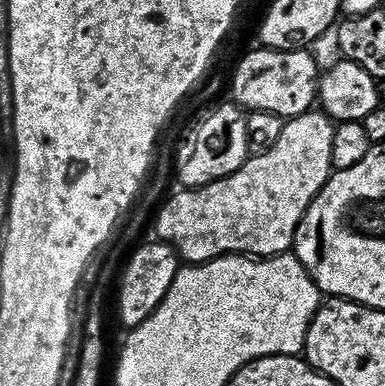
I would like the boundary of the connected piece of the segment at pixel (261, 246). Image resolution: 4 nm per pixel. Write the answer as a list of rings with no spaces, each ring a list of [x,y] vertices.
[[[320,110],[293,116],[285,123],[282,134],[278,134],[274,146],[249,155],[239,170],[228,175],[232,182],[226,186],[226,202],[236,204],[232,208],[232,222],[236,226],[244,224],[244,234],[240,234],[242,254],[253,258],[278,256],[293,247],[300,219],[333,171],[330,158],[333,127],[333,121]]]

